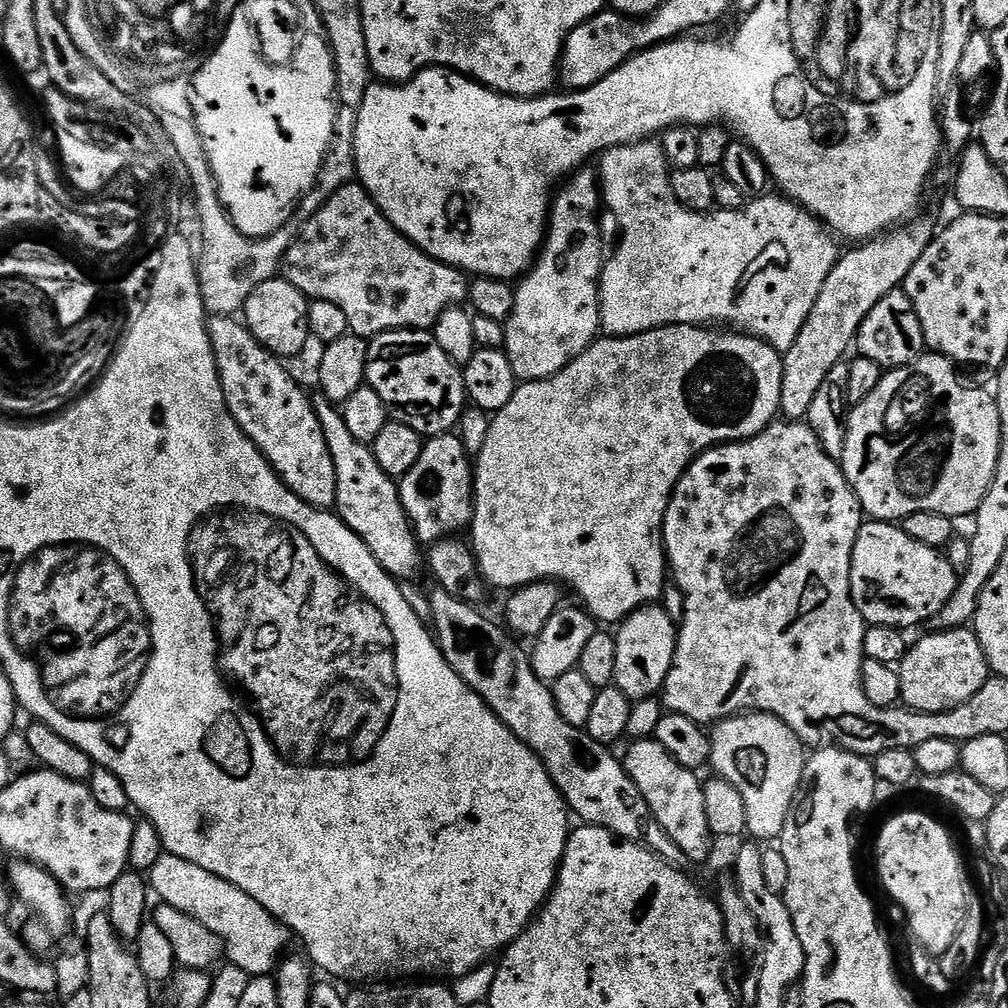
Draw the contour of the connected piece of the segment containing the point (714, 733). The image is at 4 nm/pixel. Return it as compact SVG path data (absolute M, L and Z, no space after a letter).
M746 712L719 721L711 729L710 768L721 780L728 780L746 805L747 835L756 842L779 841L786 826L786 814L802 782L806 745L777 716L765 712Z

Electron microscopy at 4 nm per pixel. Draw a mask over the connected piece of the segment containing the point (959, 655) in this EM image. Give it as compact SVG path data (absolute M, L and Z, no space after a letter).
M971 627L951 628L949 632L939 630L924 636L909 647L898 665L903 707L913 712L945 712L957 708L962 702L974 698L978 690L990 679L990 669L982 646Z

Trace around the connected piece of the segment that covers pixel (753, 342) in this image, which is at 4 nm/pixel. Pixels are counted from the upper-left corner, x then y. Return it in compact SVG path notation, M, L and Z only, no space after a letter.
M671 324L646 330L633 336L597 338L574 362L548 380L529 380L517 387L514 398L491 417L486 446L474 458L474 499L470 525L470 547L485 585L515 590L539 580L554 580L576 591L579 603L593 620L604 626L616 626L638 608L652 606L664 595L666 553L664 519L672 492L682 474L702 452L718 444L731 444L757 436L777 419L782 398L784 361L765 340L746 336L735 330L717 330L699 324Z

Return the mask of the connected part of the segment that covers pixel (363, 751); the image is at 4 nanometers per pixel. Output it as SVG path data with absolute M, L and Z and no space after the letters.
M221 510L197 520L188 539L188 558L192 561L192 574L196 578L196 589L214 614L218 633L218 663L229 681L237 680L248 691L247 699L254 705L264 733L282 760L297 766L347 766L368 759L384 731L390 726L398 702L396 686L396 647L386 626L386 618L368 601L357 588L347 584L337 572L310 546L310 542L296 528L274 520L271 516L251 510Z

